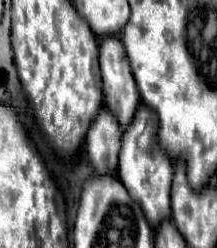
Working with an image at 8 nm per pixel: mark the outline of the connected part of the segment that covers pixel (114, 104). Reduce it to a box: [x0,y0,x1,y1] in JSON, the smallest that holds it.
[99,38,139,128]

